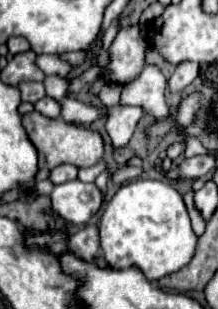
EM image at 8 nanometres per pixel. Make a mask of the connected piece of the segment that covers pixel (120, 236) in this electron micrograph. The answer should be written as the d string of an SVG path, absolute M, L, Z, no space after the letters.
M151 179L131 181L115 193L99 221L99 239L103 257L113 269L137 267L151 283L183 269L197 245L183 197L169 183Z

